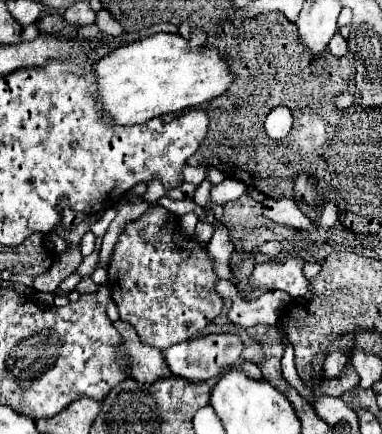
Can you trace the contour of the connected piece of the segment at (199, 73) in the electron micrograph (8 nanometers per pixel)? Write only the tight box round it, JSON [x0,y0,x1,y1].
[96,33,234,125]

